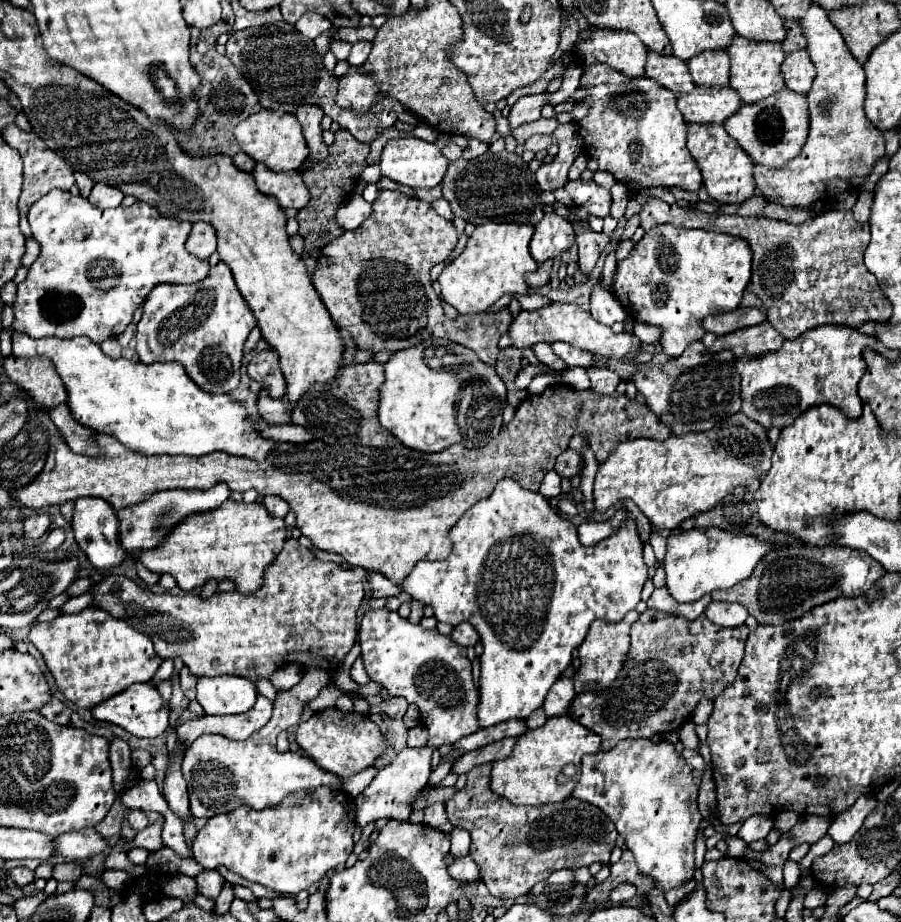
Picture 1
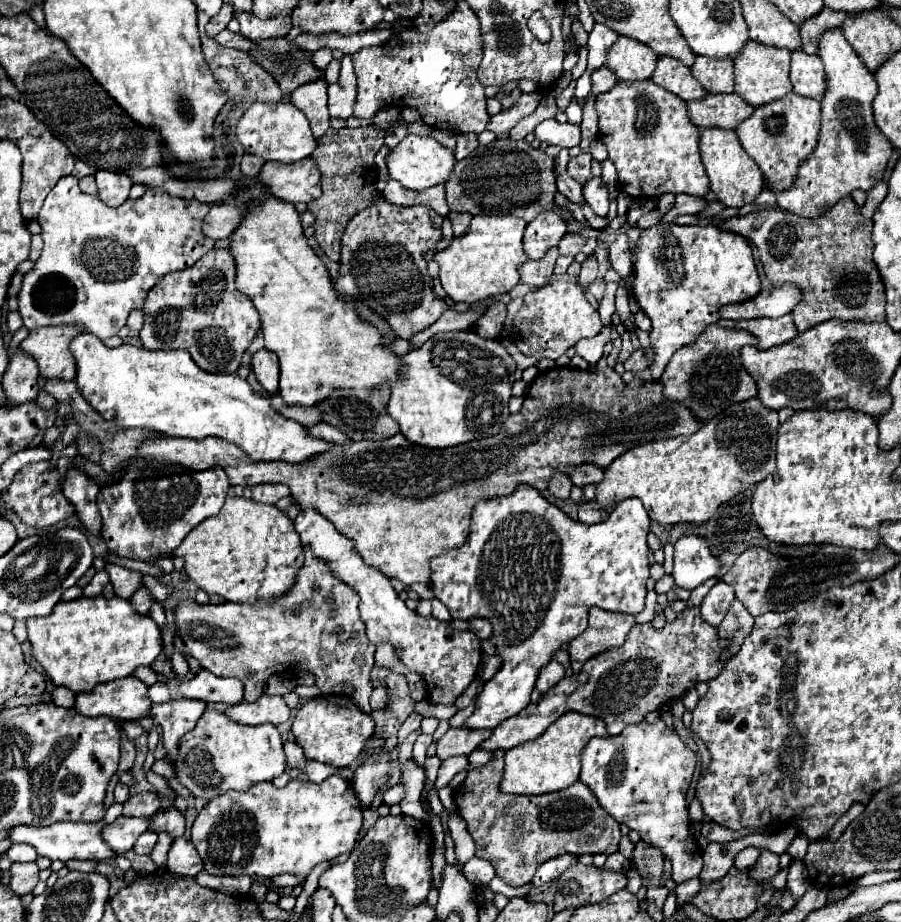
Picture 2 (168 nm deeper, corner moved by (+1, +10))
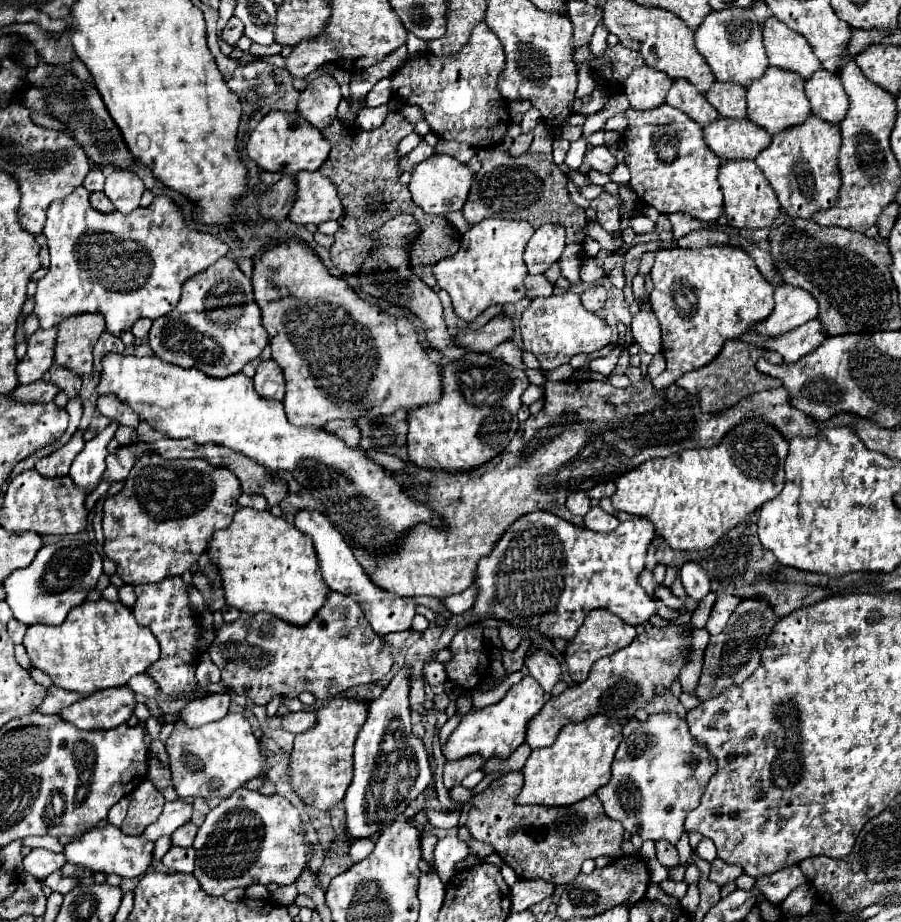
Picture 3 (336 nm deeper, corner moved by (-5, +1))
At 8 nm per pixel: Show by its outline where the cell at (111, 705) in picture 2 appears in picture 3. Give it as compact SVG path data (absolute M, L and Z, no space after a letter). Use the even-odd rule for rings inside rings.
M108 688L102 692L96 692L92 696L86 696L72 706L64 708L60 716L74 726L82 730L94 730L94 728L116 728L124 724L136 708L136 696L130 688Z

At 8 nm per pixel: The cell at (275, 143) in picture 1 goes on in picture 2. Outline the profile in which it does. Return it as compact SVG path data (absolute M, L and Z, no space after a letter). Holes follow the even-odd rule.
M290 101L280 103L254 103L238 121L236 137L244 145L246 153L258 155L268 161L280 163L296 163L312 155L318 141L314 139L308 119L302 111L298 111Z

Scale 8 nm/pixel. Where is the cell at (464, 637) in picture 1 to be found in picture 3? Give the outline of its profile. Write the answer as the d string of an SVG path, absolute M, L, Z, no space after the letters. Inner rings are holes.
M504 622L504 624L500 626L500 640L502 640L504 648L508 648L508 650L512 652L512 650L518 648L518 644L520 644L520 640L522 640L522 634L520 634L518 628L514 628L512 624Z

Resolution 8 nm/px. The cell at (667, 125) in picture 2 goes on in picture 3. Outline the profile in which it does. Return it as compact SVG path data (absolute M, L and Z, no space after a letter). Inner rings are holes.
M660 104L652 110L628 108L624 114L628 126L622 132L622 146L632 174L628 186L636 192L638 202L642 206L654 206L662 214L686 212L704 222L718 220L722 214L722 192L716 178L720 158L706 146L702 126L668 104ZM664 146L674 148L672 160L660 158L658 152Z

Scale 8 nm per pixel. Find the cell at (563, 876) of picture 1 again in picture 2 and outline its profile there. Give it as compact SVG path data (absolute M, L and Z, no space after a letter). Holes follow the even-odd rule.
M495 876L494 879L492 879L492 881L489 883L489 887L495 894L506 895L506 897L509 899L513 897L524 897L525 895L529 894L530 889L532 888L530 883L527 883L519 888L513 888L507 885L498 876Z

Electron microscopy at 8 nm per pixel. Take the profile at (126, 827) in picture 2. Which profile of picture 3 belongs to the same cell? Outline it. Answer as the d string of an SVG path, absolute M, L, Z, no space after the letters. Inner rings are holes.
M174 800L174 802L166 802L164 804L164 810L160 814L160 818L150 824L142 836L146 840L158 840L162 836L172 836L176 828L180 828L182 824L186 824L192 816L192 804L186 804L182 800Z

